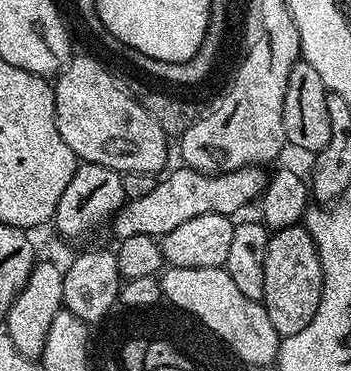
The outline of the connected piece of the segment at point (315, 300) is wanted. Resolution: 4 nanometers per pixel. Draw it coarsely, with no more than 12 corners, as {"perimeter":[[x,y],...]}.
{"perimeter":[[306,224],[267,239],[261,304],[280,338],[309,327],[321,259]]}

